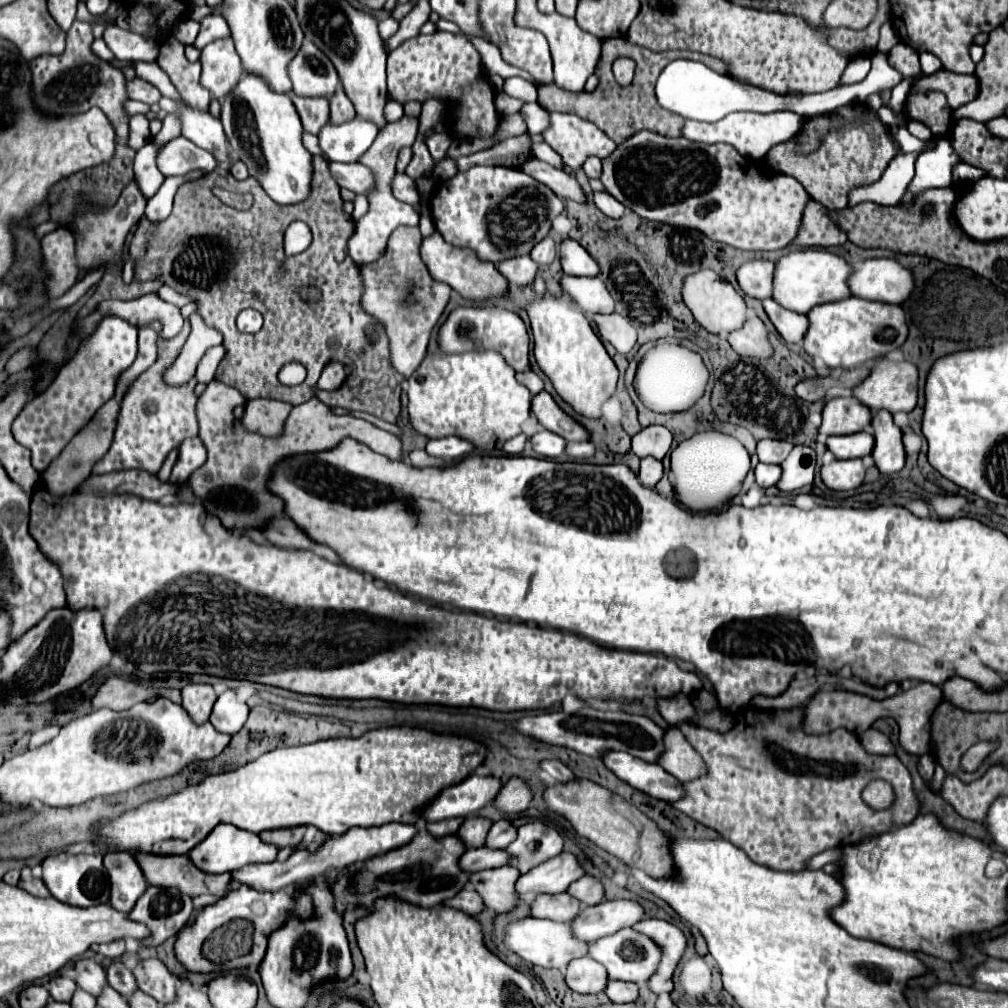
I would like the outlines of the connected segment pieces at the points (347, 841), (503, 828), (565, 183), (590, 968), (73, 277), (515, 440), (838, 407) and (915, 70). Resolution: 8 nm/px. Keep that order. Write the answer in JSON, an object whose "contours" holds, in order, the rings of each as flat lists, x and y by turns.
{"contours":[[[387,823,387,825,379,825,379,827,357,827,357,829,349,829,343,835,335,835,329,837,321,847,317,849,295,849,291,853,291,857,287,861,273,861,273,863,257,863,257,865,247,865,239,871,233,873,233,879,245,885,251,885,253,889,261,891,261,889,285,889,297,883,303,883,307,879,321,879,325,877,325,871,329,869,343,869,349,867,353,863,365,861,373,855,381,855,387,853,391,849,399,849,403,845,407,845,417,833,417,827,411,823]],[[497,821,491,825,489,833,487,833,487,841,485,847,489,849,505,849,511,841,515,841,517,837,517,829,509,823,509,821]],[[535,157,527,159,525,163,519,165,519,169,531,177,535,177,539,183,551,187,561,199,575,199,575,201,585,201,585,193,581,191,579,183,575,177,567,175,563,169,557,169,545,161,539,161]],[[579,957,565,969,565,983,577,993,599,993,607,985,607,971,591,957]],[[51,231,41,239,43,265,51,273,49,295,61,297,77,281,75,239,71,231]],[[521,433,521,435,517,435,517,437,511,437,509,441,505,441,505,445,503,445,503,451,507,453,507,455,519,455,521,451,523,451,523,447,525,447,525,433]],[[855,397,831,399,823,407,823,425,819,433,823,435,851,435,869,429,873,419,871,409,861,405]],[[895,45,889,51,889,65,895,67,903,77,919,75,919,53,909,45]]]}

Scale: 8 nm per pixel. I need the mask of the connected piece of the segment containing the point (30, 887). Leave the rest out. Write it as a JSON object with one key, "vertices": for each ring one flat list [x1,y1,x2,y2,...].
{"vertices":[[25,867,25,869,21,871,19,887,25,889,27,893,33,893,35,897,49,897,49,895,51,895,49,889,45,887,45,883,43,883,41,879,35,879,35,877,31,875,31,869,29,869,29,867]]}

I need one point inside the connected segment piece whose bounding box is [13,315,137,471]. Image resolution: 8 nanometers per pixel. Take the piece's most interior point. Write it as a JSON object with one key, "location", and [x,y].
{"location":[48,423]}

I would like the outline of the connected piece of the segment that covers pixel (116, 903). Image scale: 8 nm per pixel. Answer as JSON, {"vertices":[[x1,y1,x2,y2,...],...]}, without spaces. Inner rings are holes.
{"vertices":[[107,853,103,865,109,871,111,879,111,907,123,913,129,913,135,907,135,901,147,891,145,875,131,853]]}

